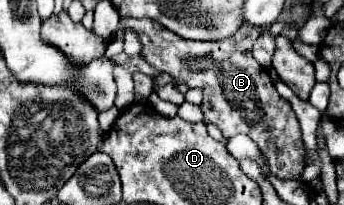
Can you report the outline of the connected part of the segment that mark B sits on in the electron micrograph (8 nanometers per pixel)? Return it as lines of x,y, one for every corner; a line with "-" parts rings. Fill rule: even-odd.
120,17
120,29
134,31
142,45
142,59
162,73
168,73
178,83
200,87
204,91
202,113
214,123
224,137
246,133
268,157
270,171
278,179
298,179
304,171
304,145
298,119
286,99
278,95
264,67
256,63
250,49
260,31
252,25
242,25
240,31
222,41
188,41
176,33
152,23
152,19
-
166,41
172,41
166,45

